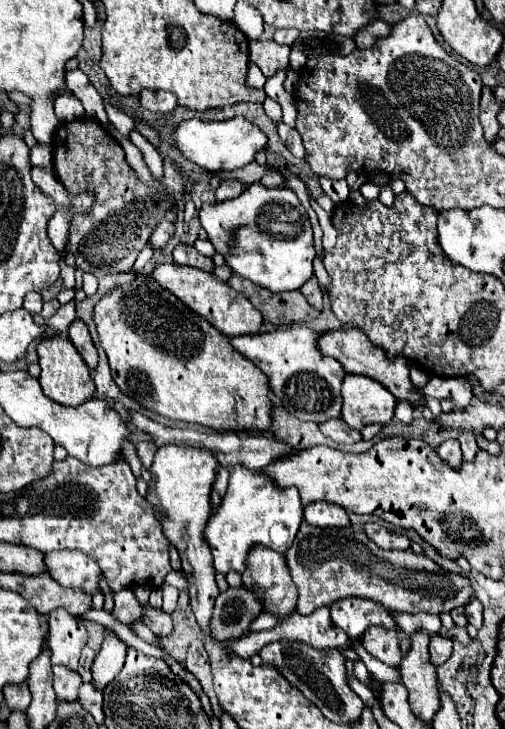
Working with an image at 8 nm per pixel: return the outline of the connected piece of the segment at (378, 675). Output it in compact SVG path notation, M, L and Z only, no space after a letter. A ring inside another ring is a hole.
M352 640L352 649L359 655L367 666L368 671L372 677L380 682L395 682L402 683L400 672L394 668L377 660L371 654L369 654L362 646L360 640Z

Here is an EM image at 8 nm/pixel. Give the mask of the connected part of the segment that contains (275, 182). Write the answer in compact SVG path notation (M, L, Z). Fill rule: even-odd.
M271 168L271 170L261 178L261 182L263 182L265 186L281 186L281 188L283 188L283 186L287 186L287 184L285 184L283 174L281 174L279 170L273 170L273 168Z

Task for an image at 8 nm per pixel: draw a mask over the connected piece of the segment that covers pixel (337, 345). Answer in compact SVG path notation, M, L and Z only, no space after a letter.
M343 326L343 328L335 330L335 332L325 332L319 338L319 350L323 354L333 356L335 360L339 360L349 374L365 374L365 376L381 382L395 398L407 400L417 410L425 408L425 396L409 380L409 362L401 354L397 354L397 360L389 360L387 352L383 348L375 348L375 344L367 338L367 334L363 330Z

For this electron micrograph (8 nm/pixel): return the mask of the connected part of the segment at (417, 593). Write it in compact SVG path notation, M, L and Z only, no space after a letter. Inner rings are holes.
M303 522L293 546L285 552L285 558L287 558L287 566L291 568L293 582L299 588L299 598L295 606L299 614L309 614L319 606L329 606L331 602L337 602L347 596L369 598L369 600L381 602L383 606L391 610L407 612L407 614L451 612L457 606L465 606L473 598L473 588L467 578L441 570L425 554L415 554L411 548L403 552L383 550L375 542L371 542L363 530L355 532L351 528L319 528L319 526L309 526Z

